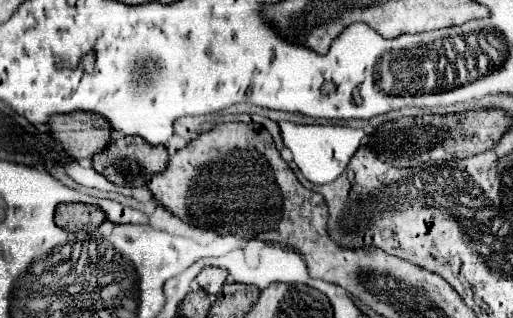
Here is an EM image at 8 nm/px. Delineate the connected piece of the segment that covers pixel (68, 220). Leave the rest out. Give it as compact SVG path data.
M66 203L66 205L58 205L54 221L58 227L66 231L94 231L106 221L106 215L96 205Z

